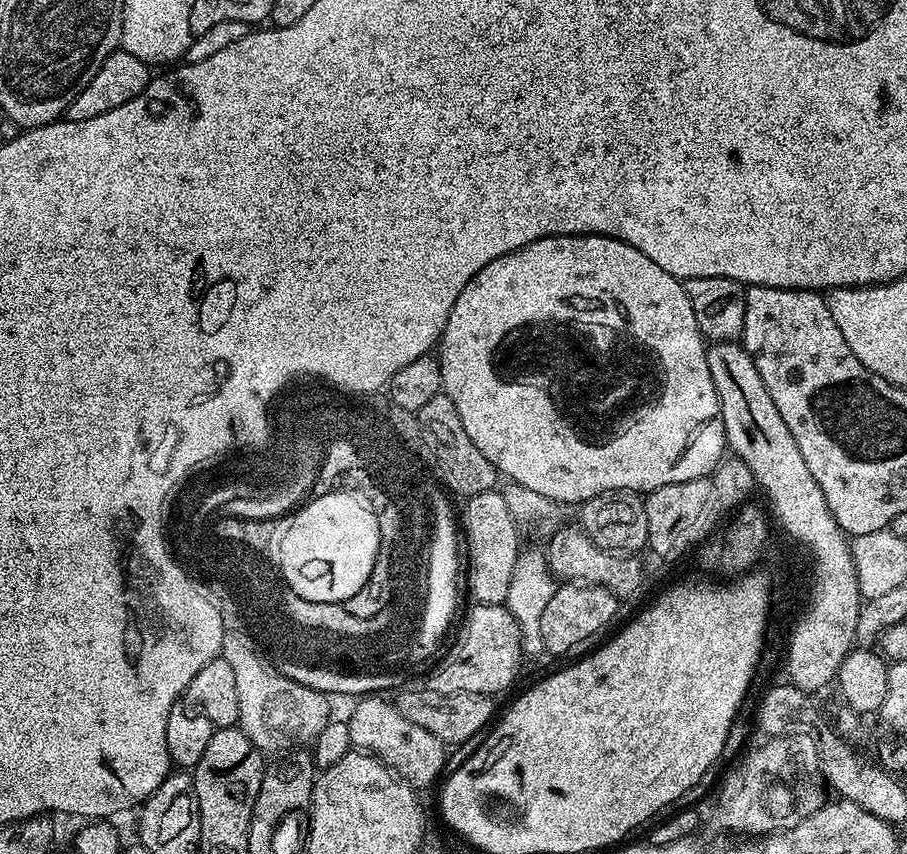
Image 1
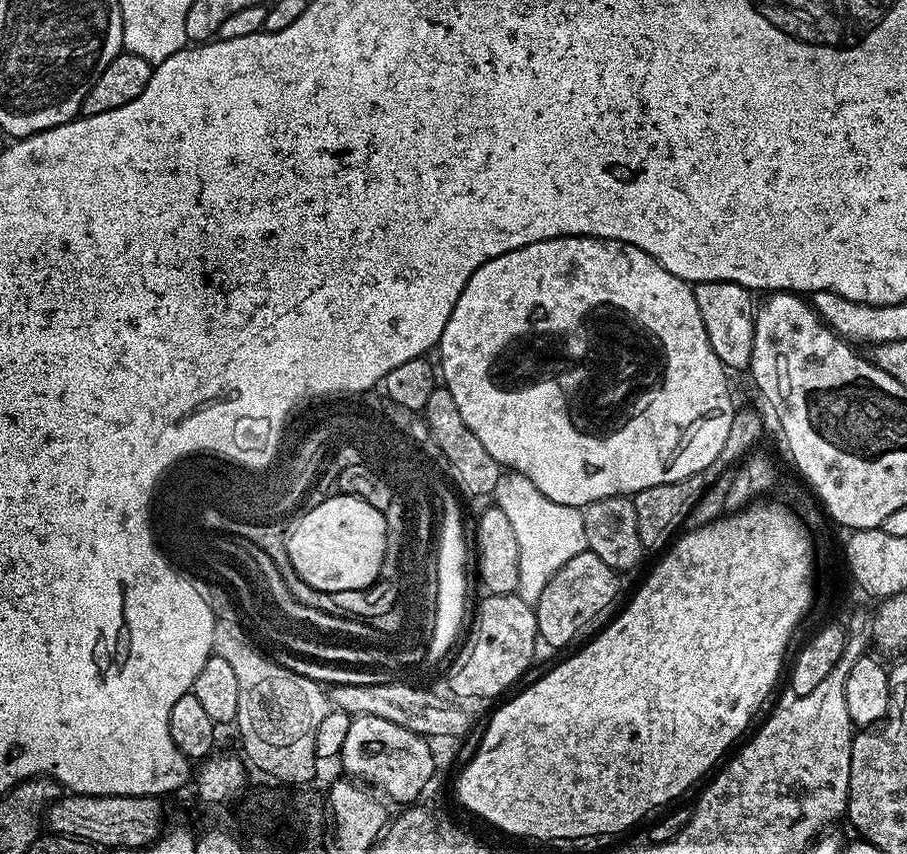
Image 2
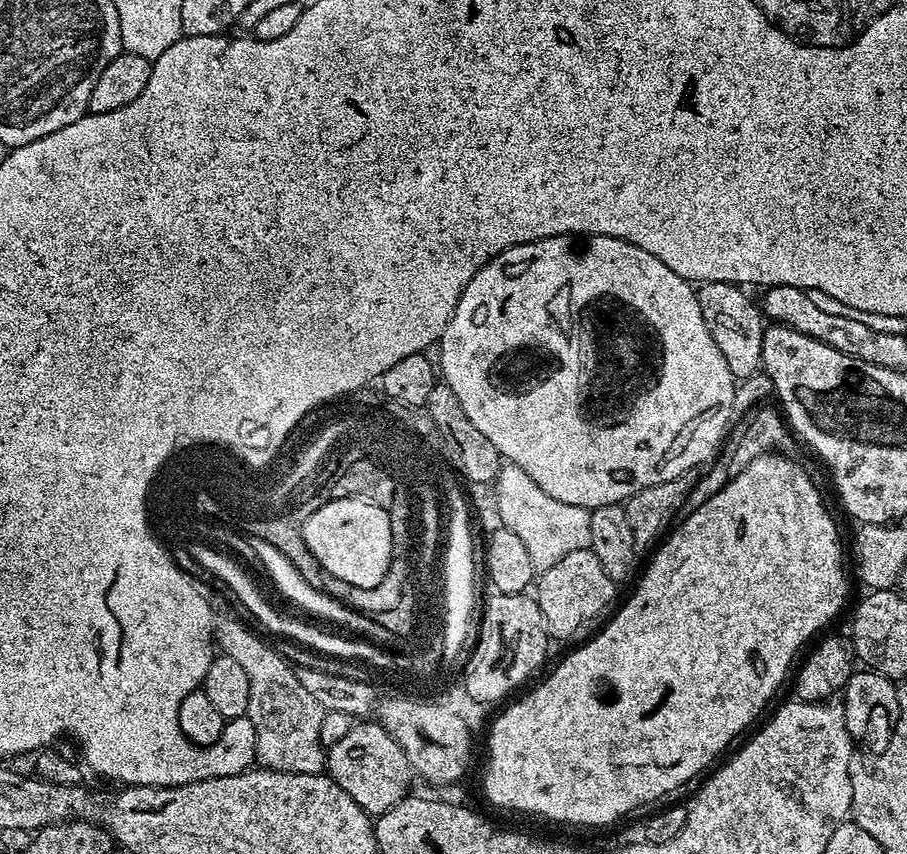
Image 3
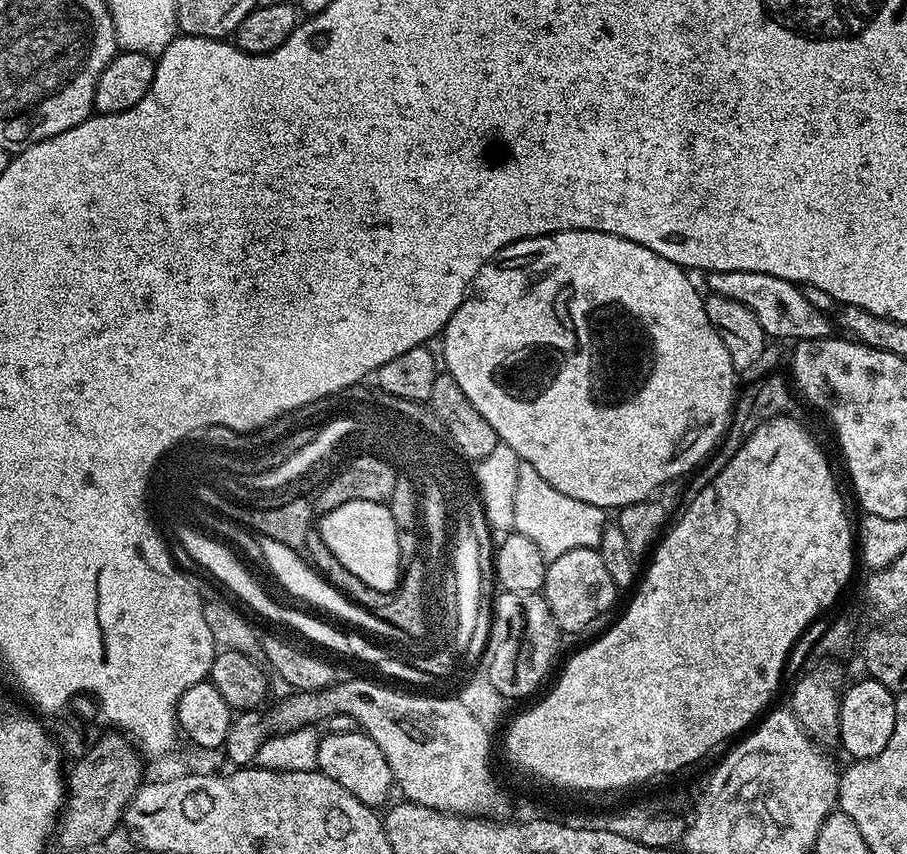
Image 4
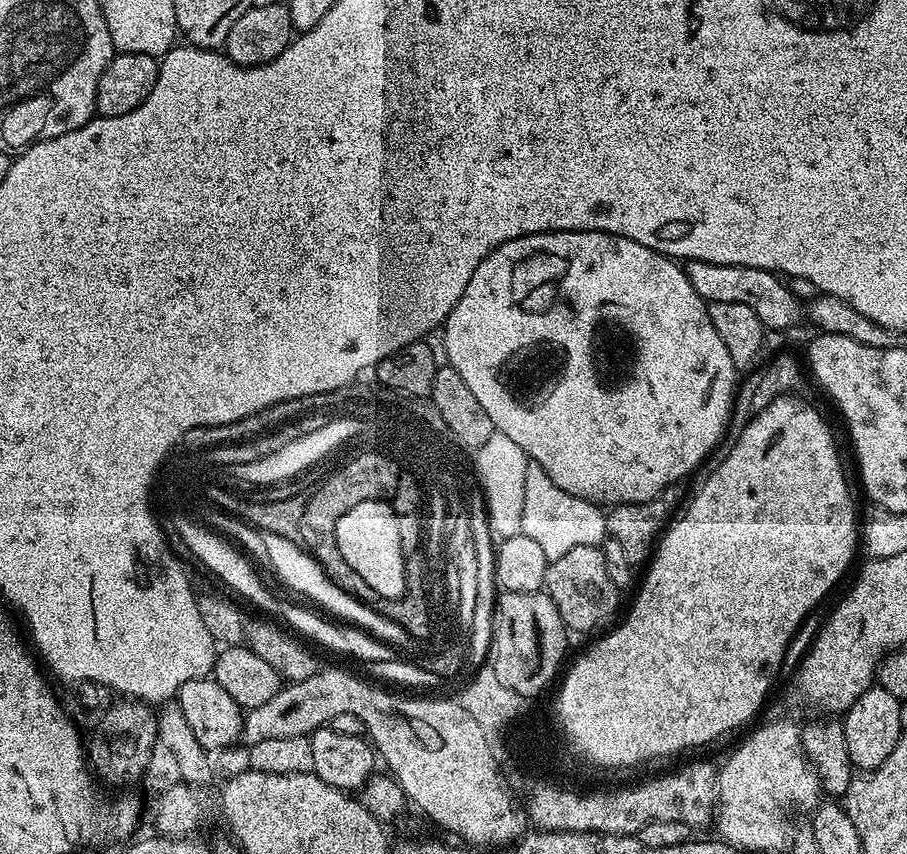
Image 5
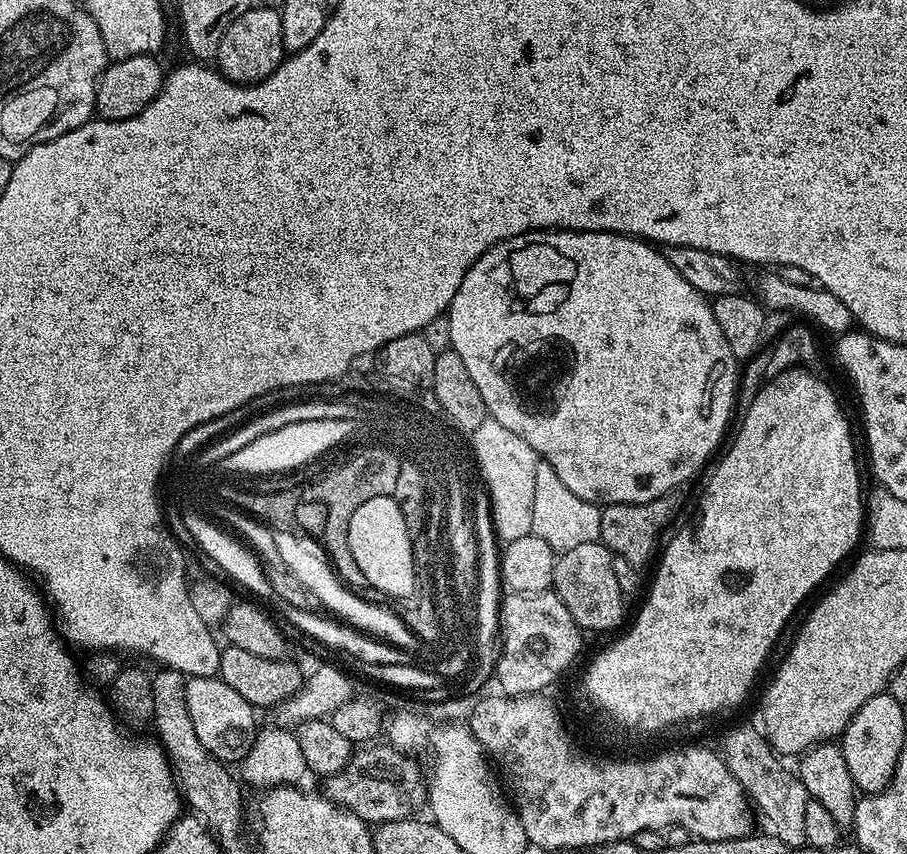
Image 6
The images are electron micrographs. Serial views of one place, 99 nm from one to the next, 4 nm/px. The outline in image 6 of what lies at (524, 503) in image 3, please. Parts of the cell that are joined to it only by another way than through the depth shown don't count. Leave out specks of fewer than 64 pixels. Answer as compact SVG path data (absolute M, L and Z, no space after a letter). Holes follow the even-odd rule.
M543 462L537 463L534 474L532 535L542 538L542 542L546 542L557 554L574 550L574 546L595 544L600 538L600 508L573 494L562 478L554 474L554 466Z

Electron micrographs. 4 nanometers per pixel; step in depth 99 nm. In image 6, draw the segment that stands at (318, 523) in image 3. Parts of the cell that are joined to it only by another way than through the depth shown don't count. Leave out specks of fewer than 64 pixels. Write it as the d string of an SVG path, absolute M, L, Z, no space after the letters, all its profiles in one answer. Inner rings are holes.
M388 494L362 502L348 522L348 532L350 551L354 554L358 569L366 576L367 587L377 588L388 598L393 592L404 592L412 583L412 571L406 558L406 541L411 536L399 503Z

